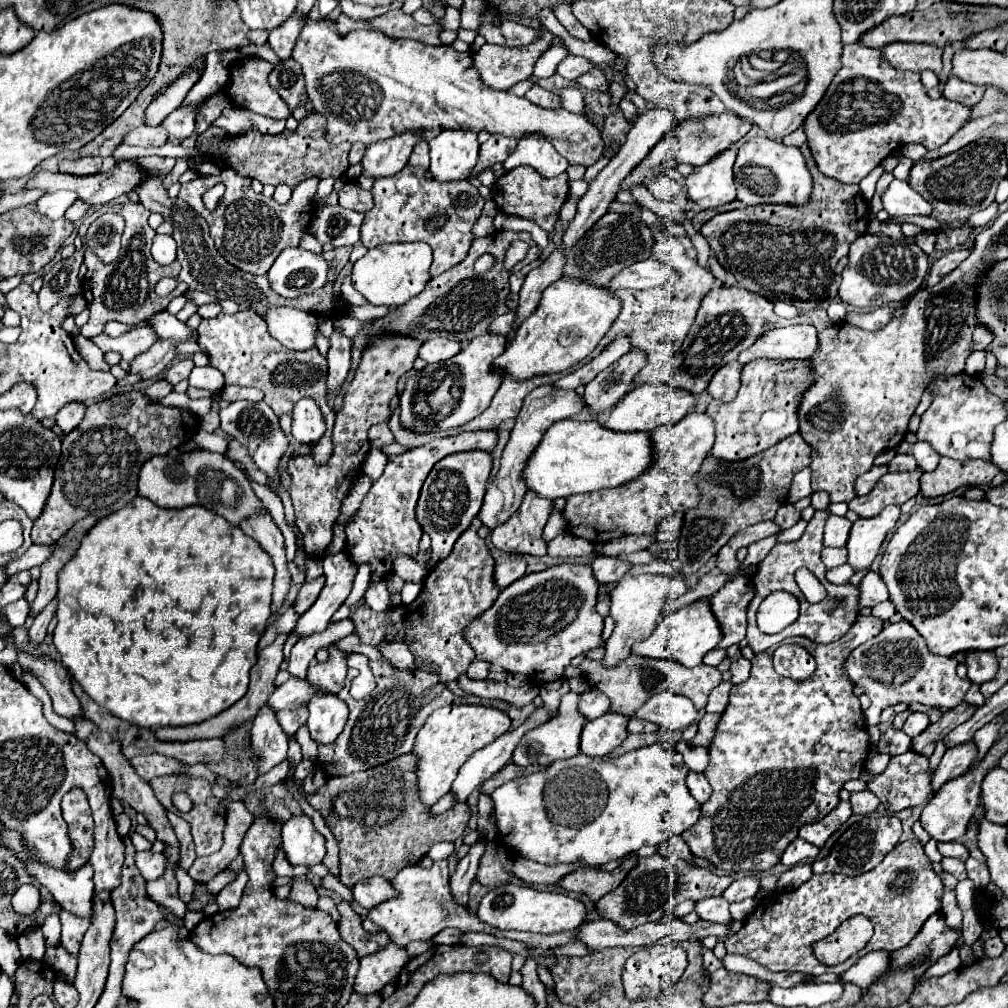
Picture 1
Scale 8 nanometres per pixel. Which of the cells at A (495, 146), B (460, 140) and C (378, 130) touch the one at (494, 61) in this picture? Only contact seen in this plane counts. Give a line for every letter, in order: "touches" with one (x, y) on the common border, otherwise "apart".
A: apart
B: apart
C: touches (482, 79)

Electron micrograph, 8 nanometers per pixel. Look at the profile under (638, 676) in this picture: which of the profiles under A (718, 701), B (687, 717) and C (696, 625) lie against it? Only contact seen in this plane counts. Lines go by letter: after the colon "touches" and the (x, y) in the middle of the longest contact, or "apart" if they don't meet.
A: touches (711, 692)
B: touches (666, 691)
C: touches (667, 659)

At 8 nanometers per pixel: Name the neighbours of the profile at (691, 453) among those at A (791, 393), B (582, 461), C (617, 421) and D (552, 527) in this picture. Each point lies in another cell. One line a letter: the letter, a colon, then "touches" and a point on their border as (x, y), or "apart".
A: touches (715, 429)
B: touches (629, 480)
C: touches (671, 423)
D: touches (565, 520)

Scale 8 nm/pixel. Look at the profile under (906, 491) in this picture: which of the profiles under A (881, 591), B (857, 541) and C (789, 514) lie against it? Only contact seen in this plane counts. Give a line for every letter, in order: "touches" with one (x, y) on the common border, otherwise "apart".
A: apart
B: touches (880, 511)
C: apart

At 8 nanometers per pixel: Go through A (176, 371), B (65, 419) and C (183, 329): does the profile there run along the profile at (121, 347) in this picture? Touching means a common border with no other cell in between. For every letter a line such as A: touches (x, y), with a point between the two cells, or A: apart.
A: apart
B: apart
C: touches (154, 330)

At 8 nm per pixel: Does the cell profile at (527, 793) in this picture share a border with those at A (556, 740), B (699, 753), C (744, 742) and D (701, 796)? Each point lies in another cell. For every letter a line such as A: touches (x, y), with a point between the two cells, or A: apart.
A: touches (563, 758)
B: touches (682, 757)
C: touches (695, 822)
D: touches (689, 790)

